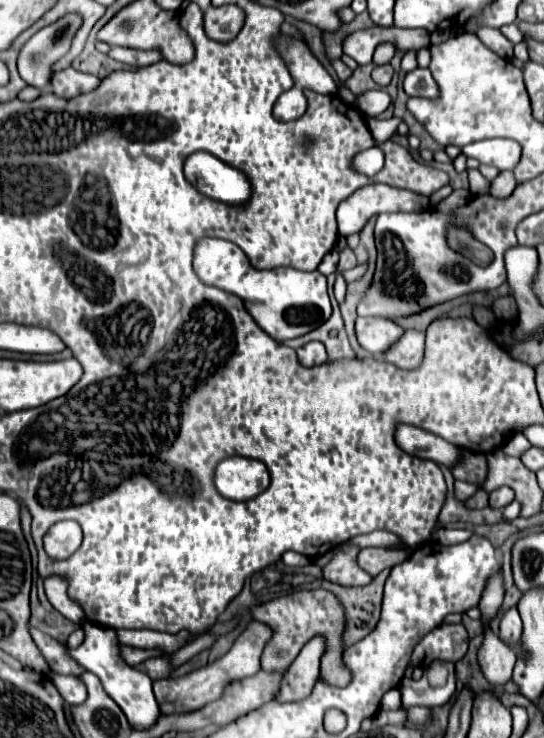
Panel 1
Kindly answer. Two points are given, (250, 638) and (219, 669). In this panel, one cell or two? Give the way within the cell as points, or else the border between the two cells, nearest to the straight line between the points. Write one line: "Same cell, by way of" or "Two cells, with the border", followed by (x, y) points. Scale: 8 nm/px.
Same cell, by way of (234, 656)

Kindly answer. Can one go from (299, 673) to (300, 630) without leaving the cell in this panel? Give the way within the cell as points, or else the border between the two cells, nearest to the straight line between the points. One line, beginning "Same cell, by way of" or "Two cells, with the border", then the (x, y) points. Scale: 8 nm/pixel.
Two cells, with the border (288, 668), (296, 659), (296, 656), (298, 656), (300, 650), (314, 636), (320, 635)

